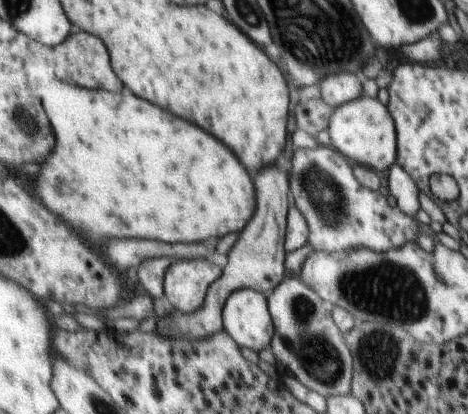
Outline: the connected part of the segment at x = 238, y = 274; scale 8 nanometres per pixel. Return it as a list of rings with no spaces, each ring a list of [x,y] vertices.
[[[269,168],[265,170],[265,174],[261,174],[261,178],[253,178],[253,182],[257,182],[257,218],[253,218],[253,222],[249,222],[249,226],[245,226],[245,230],[239,234],[237,242],[233,244],[233,248],[227,254],[227,263],[225,264],[224,274],[207,290],[207,299],[203,305],[196,310],[195,313],[184,313],[175,308],[170,309],[167,316],[156,317],[156,334],[163,338],[173,341],[205,341],[216,333],[221,333],[224,328],[222,324],[222,310],[227,298],[236,290],[253,289],[260,291],[260,294],[267,296],[276,288],[277,284],[283,278],[283,236],[285,236],[285,212],[287,212],[287,180],[283,176],[283,172]]]

